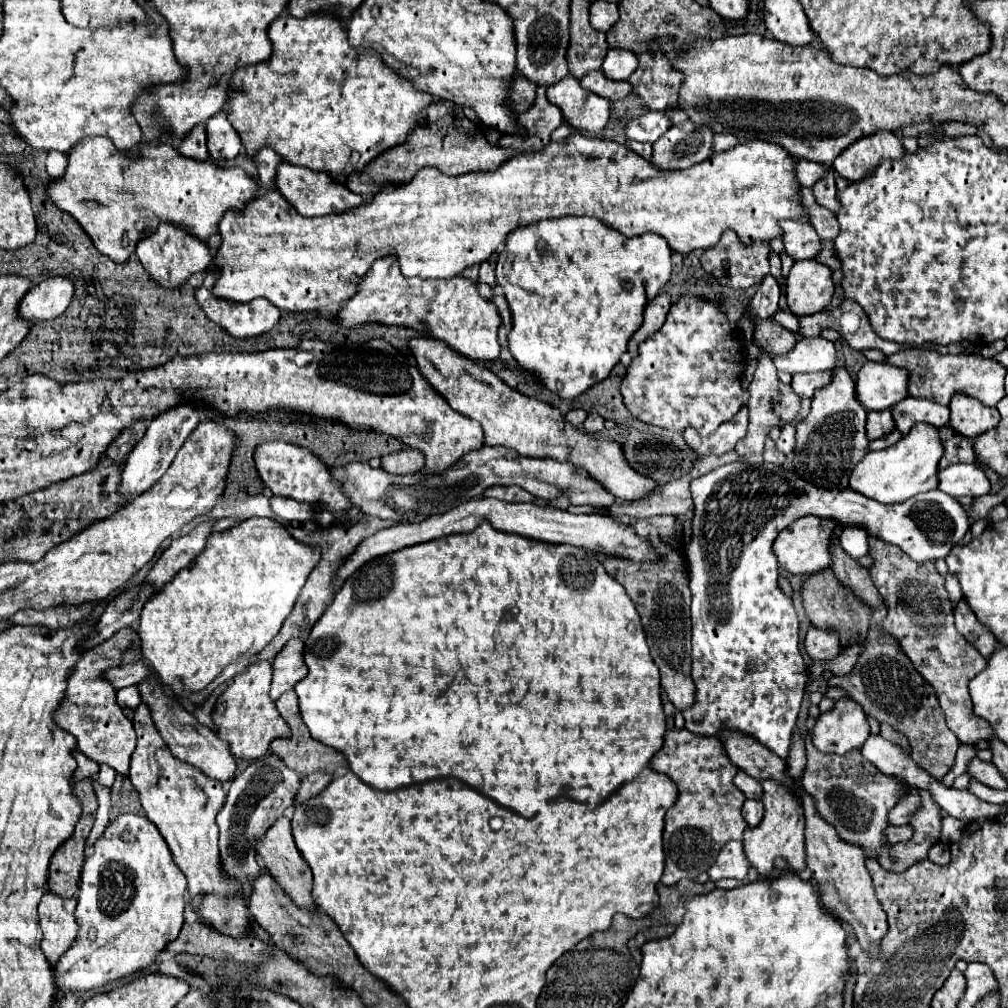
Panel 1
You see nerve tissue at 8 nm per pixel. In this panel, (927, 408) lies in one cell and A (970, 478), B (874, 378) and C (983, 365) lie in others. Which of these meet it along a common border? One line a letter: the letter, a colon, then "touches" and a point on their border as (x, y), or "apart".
A: apart
B: touches (898, 401)
C: touches (929, 400)

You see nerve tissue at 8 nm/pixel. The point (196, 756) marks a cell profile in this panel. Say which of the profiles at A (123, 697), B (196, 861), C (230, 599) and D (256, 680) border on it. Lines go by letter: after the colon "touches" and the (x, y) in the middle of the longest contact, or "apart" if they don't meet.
A: touches (139, 693)
B: touches (174, 754)
C: touches (159, 679)
D: touches (224, 741)

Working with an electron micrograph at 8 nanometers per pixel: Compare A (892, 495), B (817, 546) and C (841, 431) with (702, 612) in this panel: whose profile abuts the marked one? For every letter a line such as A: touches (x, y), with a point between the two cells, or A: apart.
A: touches (889, 503)
B: touches (792, 523)
C: touches (815, 484)

